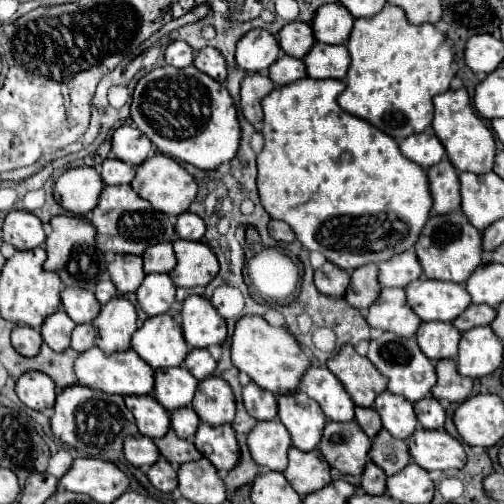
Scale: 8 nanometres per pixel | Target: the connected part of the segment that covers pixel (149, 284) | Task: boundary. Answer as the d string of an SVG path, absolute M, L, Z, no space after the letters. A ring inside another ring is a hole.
M149 273L137 289L137 303L147 315L167 313L175 301L175 283L167 273Z

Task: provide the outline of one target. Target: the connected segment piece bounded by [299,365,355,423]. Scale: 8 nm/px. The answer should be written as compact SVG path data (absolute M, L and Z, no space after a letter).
M311 365L299 389L321 405L329 421L347 423L355 419L355 413L353 413L355 403L351 395L345 391L341 381L327 367Z

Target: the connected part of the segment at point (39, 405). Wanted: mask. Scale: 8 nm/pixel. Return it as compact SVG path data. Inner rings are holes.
M29 371L17 379L17 395L29 409L45 411L55 405L55 383L41 371Z

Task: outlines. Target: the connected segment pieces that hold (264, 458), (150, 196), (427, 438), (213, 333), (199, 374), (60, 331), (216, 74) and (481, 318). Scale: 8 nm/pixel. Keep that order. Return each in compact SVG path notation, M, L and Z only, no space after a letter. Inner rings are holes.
M277 419L275 421L259 421L255 429L249 433L249 451L253 459L271 469L285 471L287 467L287 451L291 447L291 435Z
M155 153L143 165L137 167L137 175L135 175L131 187L133 187L133 191L137 191L137 195L141 199L149 201L153 205L153 209L165 211L167 215L173 215L173 217L185 213L197 195L197 183L193 179L193 175L183 165L179 165L173 157L167 157L163 153Z
M417 429L409 439L409 453L417 465L427 471L453 471L463 469L467 455L463 445L447 431Z
M191 295L183 303L183 333L191 347L221 345L227 339L227 323L209 299Z
M191 349L187 359L183 361L183 367L189 367L189 371L201 381L215 371L217 361L211 357L207 349Z
M61 309L57 311L57 315L49 315L49 319L45 319L45 323L41 325L41 335L43 341L57 353L69 349L69 341L71 341L71 331L73 331L75 323L71 321L71 317Z
M203 47L203 49L195 55L193 65L195 65L199 71L207 73L209 77L213 77L213 79L217 79L217 81L221 81L221 83L225 83L225 79L227 79L227 63L225 63L225 57L223 57L221 51L215 49L215 47Z
M469 305L465 313L461 313L453 325L463 333L463 331L469 331L473 327L479 327L479 325L489 325L493 319L495 319L497 311L489 305Z

